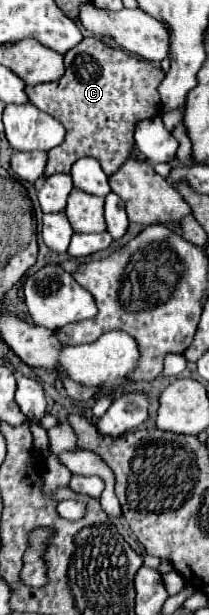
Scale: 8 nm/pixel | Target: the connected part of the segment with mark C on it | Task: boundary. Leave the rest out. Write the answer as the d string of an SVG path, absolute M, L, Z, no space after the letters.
M87 36L73 46L73 50L65 54L65 74L59 80L27 86L31 104L59 120L67 130L65 142L49 150L45 178L57 172L69 172L73 162L83 156L97 158L107 176L115 174L129 158L137 122L157 116L157 86L163 76L163 70L151 62L125 50L111 48L95 36Z

